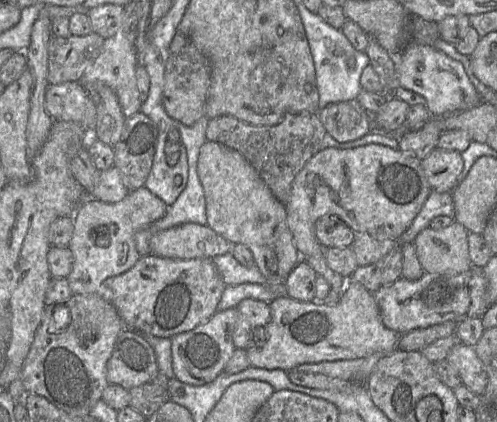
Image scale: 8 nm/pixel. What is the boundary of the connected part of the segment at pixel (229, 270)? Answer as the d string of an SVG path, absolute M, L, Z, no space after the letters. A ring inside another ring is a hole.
M231 252L212 258L213 263L226 286L243 283L281 284L284 282L268 282L254 264L246 267L240 264Z

